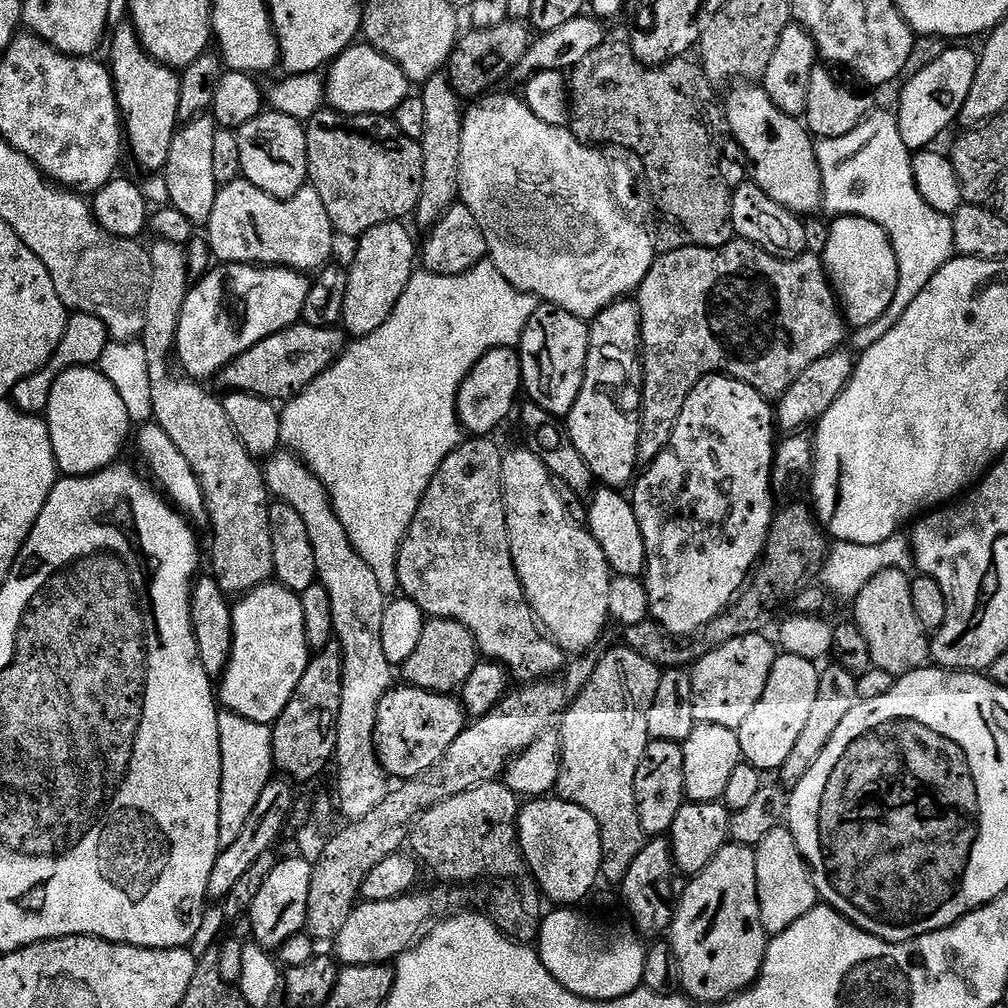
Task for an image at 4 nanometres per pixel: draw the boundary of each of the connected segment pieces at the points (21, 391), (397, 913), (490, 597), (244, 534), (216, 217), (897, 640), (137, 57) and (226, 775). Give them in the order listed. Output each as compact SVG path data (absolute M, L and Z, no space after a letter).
M85 312L69 315L66 334L62 334L62 342L58 342L58 350L54 350L51 358L37 372L22 378L22 382L18 382L18 386L14 386L10 402L18 411L28 412L32 416L47 413L50 390L54 390L54 382L58 382L62 373L71 368L90 368L99 365L102 354L108 348L109 343L108 331L101 320Z
M428 892L400 897L399 900L374 902L364 900L353 907L350 918L338 930L334 941L334 956L341 965L366 966L367 964L388 964L408 951L422 933L441 915L440 900Z
M492 438L465 439L448 455L446 462L438 466L438 474L434 474L398 550L399 591L414 601L424 611L425 617L453 620L466 626L476 639L481 657L500 665L513 681L547 680L563 669L566 654L542 631L514 570L504 509L503 455L494 441Z
M156 240L151 245L150 258L150 295L146 298L146 326L142 343L146 350L146 370L150 370L150 402L152 420L166 435L170 442L182 450L182 458L190 462L190 470L198 478L204 495L204 505L208 511L208 520L212 524L212 568L210 575L220 583L222 590L229 594L252 592L262 584L267 584L274 576L274 542L270 542L270 493L264 484L264 470L261 461L251 456L242 446L230 418L226 418L224 401L218 395L211 396L203 383L178 374L170 359L170 353L176 347L178 322L182 318L182 306L188 297L188 256L185 245Z
M243 178L225 184L216 193L206 231L220 264L259 264L312 274L331 261L334 229L318 190L311 186L299 188L289 200L280 200Z
M898 568L882 570L877 576L870 578L870 582L866 582L862 594L858 594L854 601L854 623L860 627L862 638L868 643L873 668L881 668L895 678L925 667L930 660L930 636L924 631L922 622L918 622L918 614L914 614L914 598L910 598L912 580L908 575L907 571Z
M130 22L111 29L107 48L106 60L110 65L112 85L116 87L116 101L120 107L127 147L130 152L132 148L133 158L145 168L145 173L159 173L170 158L170 146L178 131L180 77L167 64L158 63L145 52L136 27Z
M227 710L217 711L218 742L222 754L222 786L220 787L220 813L218 814L218 838L221 849L234 846L238 834L246 827L254 805L262 790L274 778L272 762L272 729L267 724L250 722Z

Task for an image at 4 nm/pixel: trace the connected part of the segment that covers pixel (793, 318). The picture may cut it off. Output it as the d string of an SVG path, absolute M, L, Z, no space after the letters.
M733 238L721 248L672 248L667 251L661 251L653 260L646 278L640 283L634 296L634 303L640 310L640 356L642 357L642 377L644 376L644 389L640 392L640 409L638 409L640 433L638 434L636 462L640 466L653 464L658 454L666 450L670 442L670 434L674 434L678 414L682 414L682 406L686 406L686 398L690 390L694 390L694 386L702 378L717 374L732 376L735 380L746 382L746 386L754 386L754 390L758 390L758 394L762 394L765 400L776 402L791 384L798 382L798 378L806 374L807 368L814 366L814 362L818 362L818 358L826 358L831 352L837 351L843 345L840 343L843 340L845 343L846 340L844 313L838 303L837 293L828 279L828 273L824 271L823 259L819 256L805 254L793 260L779 260L776 256L766 254L766 250L754 246L750 241L739 238Z

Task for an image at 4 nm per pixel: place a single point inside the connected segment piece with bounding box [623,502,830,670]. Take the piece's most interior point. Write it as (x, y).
(795, 550)

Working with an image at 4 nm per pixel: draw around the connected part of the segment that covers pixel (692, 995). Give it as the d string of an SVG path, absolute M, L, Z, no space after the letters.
M729 842L722 850L718 850L718 854L714 854L714 862L710 862L706 870L691 877L683 885L678 896L676 916L670 929L670 943L678 958L683 995L697 1005L720 1006L732 999L735 993L750 988L760 977L769 939L768 931L762 926L762 914L758 906L755 847Z

